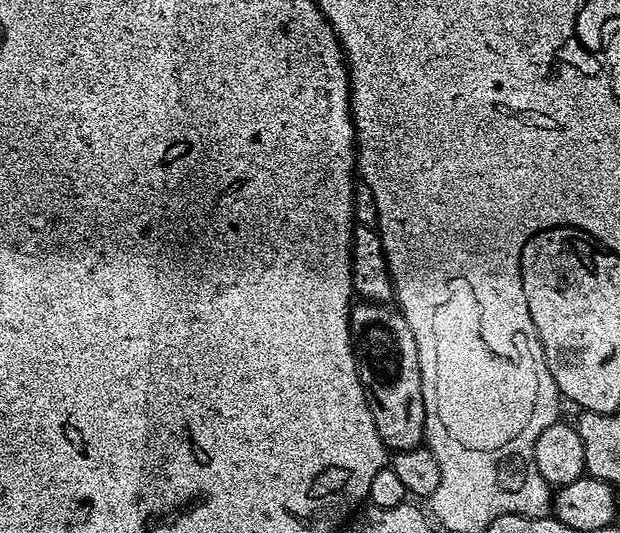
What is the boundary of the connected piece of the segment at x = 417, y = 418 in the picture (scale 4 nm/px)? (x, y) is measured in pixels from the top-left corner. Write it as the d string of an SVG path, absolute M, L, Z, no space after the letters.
M367 300L358 304L350 310L350 339L356 350L358 374L366 388L366 402L370 405L376 431L387 450L419 448L426 435L426 412L412 327L408 327L397 308L389 309L389 304Z

